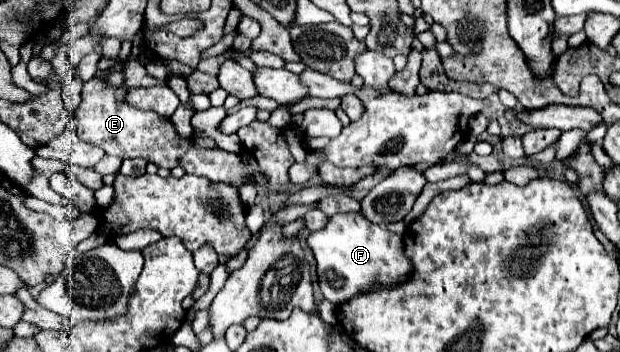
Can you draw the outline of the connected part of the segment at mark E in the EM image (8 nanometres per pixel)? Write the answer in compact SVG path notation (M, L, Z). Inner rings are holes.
M104 78L86 82L82 88L82 104L76 108L74 116L70 116L78 136L100 146L108 156L144 158L159 168L182 166L186 174L204 176L212 184L230 184L236 190L240 190L244 184L254 184L254 168L252 164L244 162L240 154L226 152L222 148L196 148L190 138L184 138L176 132L168 116L160 116L158 112L144 112L128 104L126 96L128 86L112 86Z

